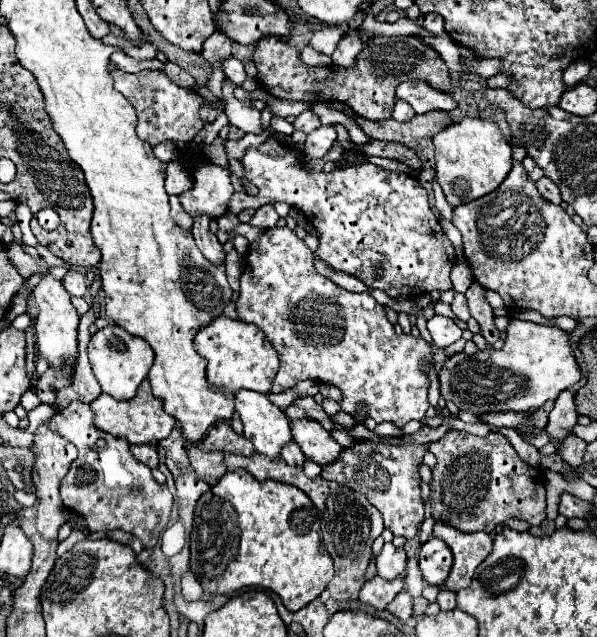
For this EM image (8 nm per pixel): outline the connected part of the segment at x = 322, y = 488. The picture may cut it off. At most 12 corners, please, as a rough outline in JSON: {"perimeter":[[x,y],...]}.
{"perimeter":[[225,454],[229,470],[303,490],[335,564],[327,590],[359,598],[379,510],[359,492],[261,454]]}

